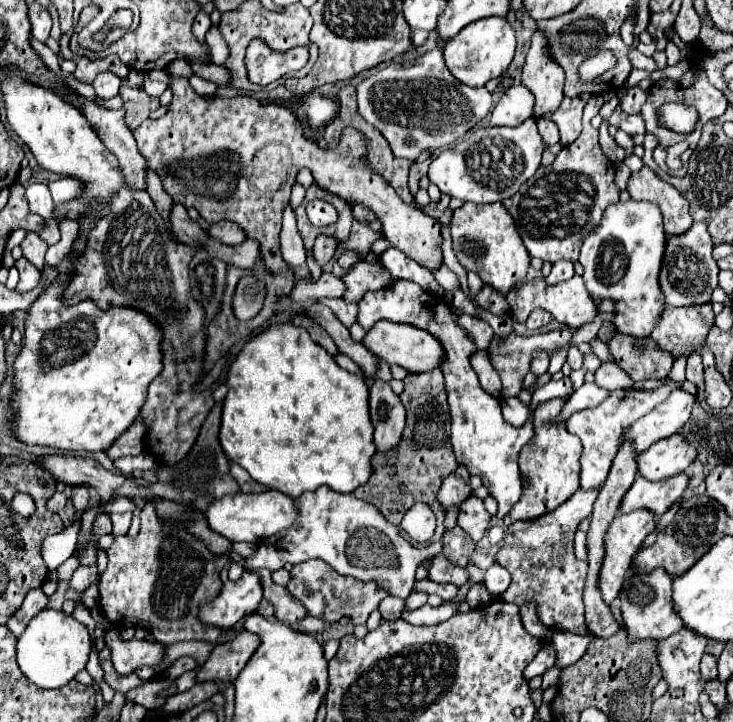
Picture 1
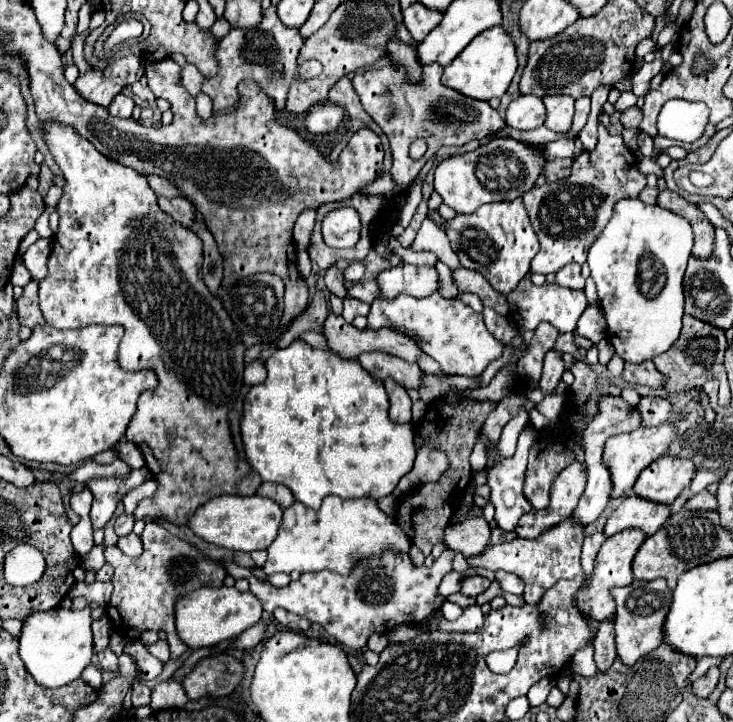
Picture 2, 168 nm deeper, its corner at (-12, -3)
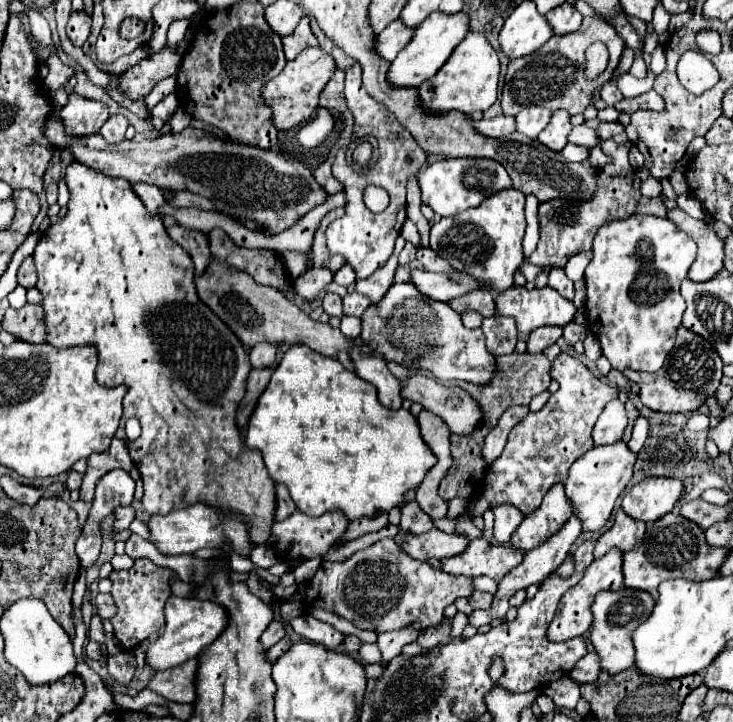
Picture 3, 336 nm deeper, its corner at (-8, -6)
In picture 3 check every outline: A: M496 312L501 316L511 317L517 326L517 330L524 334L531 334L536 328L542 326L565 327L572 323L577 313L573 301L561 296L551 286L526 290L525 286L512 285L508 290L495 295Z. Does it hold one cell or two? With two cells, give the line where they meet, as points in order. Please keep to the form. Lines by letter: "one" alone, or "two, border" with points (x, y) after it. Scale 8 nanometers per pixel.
A: one

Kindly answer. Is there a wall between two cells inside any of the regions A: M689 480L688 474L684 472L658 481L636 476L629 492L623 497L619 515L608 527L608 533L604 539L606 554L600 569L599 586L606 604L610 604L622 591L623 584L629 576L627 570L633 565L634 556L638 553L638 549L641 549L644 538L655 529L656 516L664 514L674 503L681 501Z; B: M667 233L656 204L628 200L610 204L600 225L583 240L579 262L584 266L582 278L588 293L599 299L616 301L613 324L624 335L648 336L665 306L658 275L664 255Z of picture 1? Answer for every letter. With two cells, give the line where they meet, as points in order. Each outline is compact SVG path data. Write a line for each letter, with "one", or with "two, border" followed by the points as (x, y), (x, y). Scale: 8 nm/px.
A: two, border (620, 513), (646, 507), (656, 515)
B: one

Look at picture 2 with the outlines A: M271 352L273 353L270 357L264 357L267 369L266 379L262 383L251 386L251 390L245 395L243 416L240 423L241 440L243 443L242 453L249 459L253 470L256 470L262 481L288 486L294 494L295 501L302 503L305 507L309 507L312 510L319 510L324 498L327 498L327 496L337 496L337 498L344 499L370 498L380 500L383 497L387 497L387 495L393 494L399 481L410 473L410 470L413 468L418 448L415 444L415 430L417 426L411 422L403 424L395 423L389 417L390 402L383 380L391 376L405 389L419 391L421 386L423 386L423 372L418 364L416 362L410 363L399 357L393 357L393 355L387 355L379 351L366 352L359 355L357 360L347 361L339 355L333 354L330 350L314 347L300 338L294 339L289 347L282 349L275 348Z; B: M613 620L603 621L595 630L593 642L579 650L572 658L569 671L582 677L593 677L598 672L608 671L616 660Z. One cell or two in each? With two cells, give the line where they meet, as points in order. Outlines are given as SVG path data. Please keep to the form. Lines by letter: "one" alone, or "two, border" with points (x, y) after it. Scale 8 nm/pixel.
A: two, border (357, 359), (373, 376), (383, 379)
B: two, border (592, 643), (593, 661), (599, 671)

